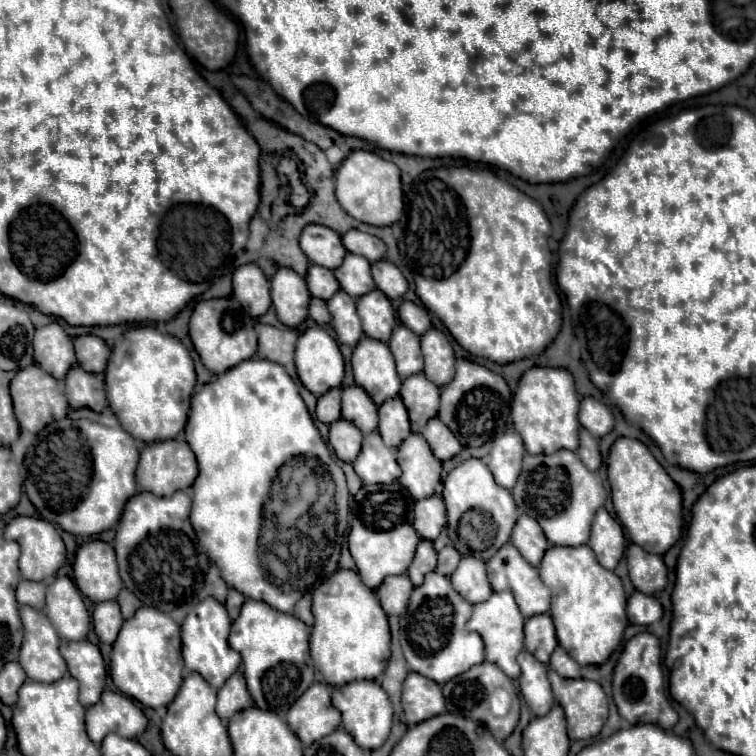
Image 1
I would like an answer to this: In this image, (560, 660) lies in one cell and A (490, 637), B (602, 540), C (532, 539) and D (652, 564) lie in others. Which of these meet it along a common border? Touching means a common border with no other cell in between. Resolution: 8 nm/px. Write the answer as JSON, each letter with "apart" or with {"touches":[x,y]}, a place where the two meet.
{"A":"apart","B":"apart","C":"apart","D":"apart"}

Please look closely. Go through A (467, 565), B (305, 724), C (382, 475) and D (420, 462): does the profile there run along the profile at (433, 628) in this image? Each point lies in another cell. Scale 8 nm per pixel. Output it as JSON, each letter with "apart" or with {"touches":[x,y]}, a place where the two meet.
{"A":{"touches":[458,592]},"B":"apart","C":"apart","D":"apart"}

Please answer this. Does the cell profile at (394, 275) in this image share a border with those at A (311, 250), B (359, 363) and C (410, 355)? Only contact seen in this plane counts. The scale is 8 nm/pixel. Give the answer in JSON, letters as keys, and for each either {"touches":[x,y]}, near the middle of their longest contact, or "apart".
{"A":"apart","B":"apart","C":"apart"}

